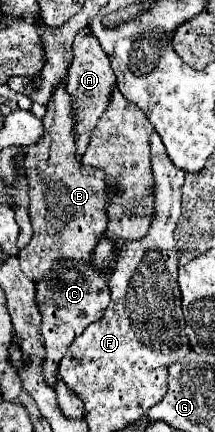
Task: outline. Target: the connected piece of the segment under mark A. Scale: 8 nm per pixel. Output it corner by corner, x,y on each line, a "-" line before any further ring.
91,28
79,30
73,42
73,64
69,66
67,76
67,92
71,94
73,102
73,134
75,134
75,146
77,146
77,158
81,158
87,150
91,130
95,128
97,120
103,116
103,112
109,108
111,94
115,90
115,74
111,70
109,58
99,46
99,40
91,34

